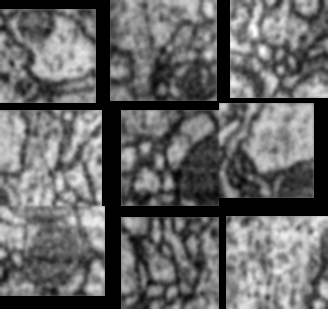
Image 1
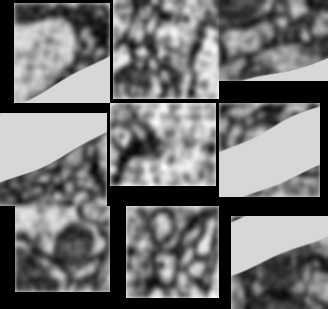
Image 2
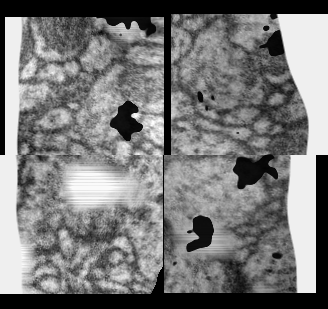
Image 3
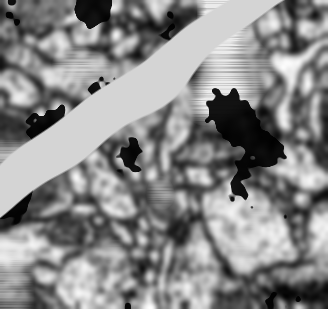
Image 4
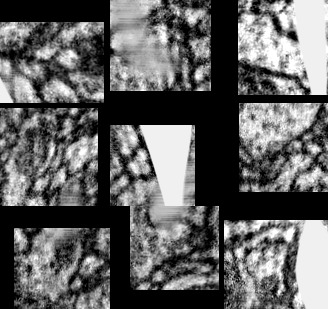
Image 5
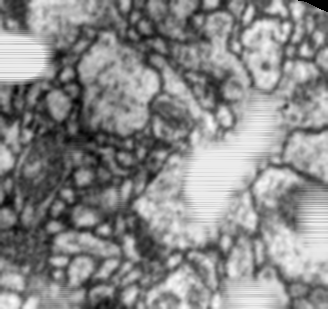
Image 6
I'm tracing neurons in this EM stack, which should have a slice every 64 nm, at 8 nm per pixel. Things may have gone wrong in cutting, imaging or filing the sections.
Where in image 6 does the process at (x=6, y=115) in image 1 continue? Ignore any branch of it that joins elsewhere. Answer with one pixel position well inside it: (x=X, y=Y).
(x=119, y=83)

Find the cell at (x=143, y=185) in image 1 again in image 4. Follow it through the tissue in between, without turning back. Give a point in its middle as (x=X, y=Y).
(x=77, y=178)

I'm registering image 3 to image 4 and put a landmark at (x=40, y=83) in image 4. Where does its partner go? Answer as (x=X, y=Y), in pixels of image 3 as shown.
(x=109, y=73)

